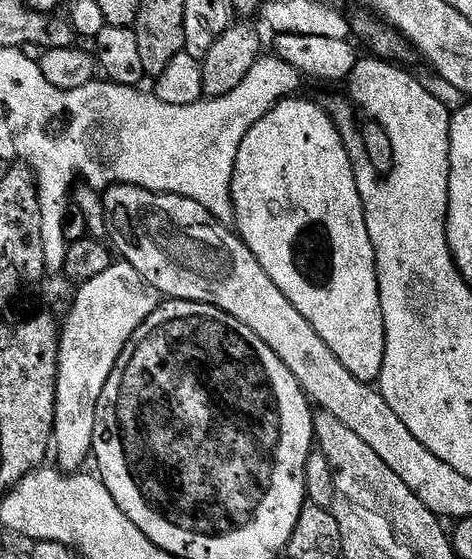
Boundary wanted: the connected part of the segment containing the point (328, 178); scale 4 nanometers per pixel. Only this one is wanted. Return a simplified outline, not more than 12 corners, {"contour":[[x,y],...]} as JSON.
{"contour":[[294,95],[239,147],[235,232],[370,383],[385,308],[347,147]]}

